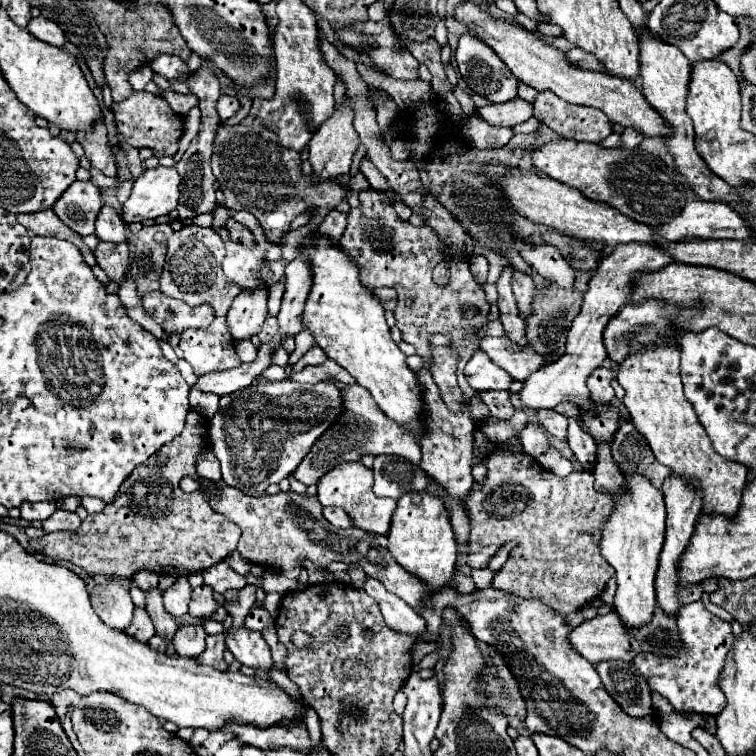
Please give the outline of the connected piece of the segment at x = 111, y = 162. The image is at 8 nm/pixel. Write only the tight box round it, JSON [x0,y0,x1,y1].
[77,121,117,177]

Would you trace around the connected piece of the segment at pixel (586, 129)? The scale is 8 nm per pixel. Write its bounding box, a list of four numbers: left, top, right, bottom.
[533,91,611,143]

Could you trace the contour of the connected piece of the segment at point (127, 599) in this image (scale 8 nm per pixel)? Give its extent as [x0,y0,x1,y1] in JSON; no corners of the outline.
[91,581,133,631]

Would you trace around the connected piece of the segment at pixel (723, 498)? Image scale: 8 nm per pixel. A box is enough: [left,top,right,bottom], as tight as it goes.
[617,341,747,517]

